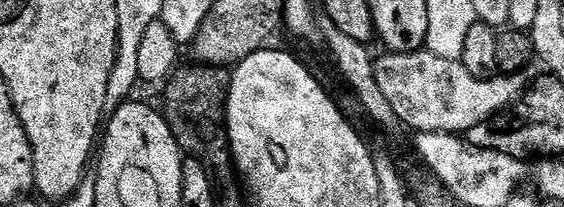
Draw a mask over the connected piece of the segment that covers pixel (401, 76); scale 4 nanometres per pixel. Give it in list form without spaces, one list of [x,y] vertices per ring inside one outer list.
[[[420,49],[409,53],[383,53],[383,56],[374,60],[375,76],[377,85],[381,85],[381,93],[389,100],[389,105],[393,105],[393,113],[399,118],[400,124],[405,128],[412,127],[412,132],[437,133],[444,131],[447,135],[459,135],[473,129],[473,125],[481,125],[481,121],[492,119],[494,115],[507,110],[511,104],[517,102],[528,90],[529,79],[527,75],[498,74],[494,79],[478,79],[465,69],[465,65],[458,59],[446,59],[437,57],[432,51]]]

